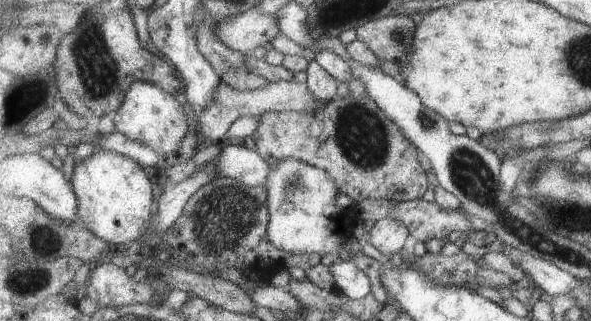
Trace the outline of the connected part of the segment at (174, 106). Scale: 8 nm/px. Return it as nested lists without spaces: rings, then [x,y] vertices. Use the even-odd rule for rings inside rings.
[[[134,82],[113,120],[116,131],[132,140],[148,144],[152,150],[161,154],[162,158],[170,158],[180,152],[182,140],[190,128],[185,111],[184,105],[178,102],[178,97],[172,96],[171,92],[161,86],[149,82]]]

